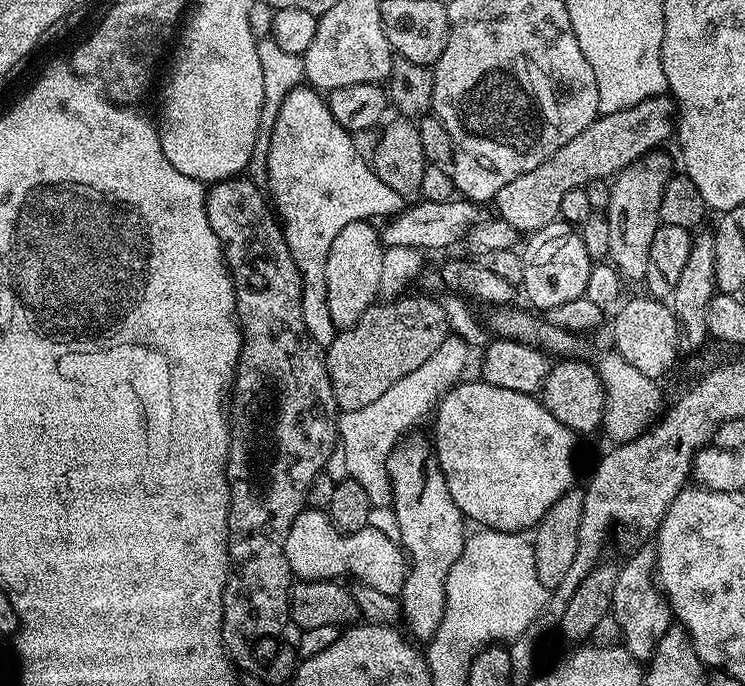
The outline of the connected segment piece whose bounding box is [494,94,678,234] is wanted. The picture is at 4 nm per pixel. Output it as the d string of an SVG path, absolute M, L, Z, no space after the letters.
M671 95L651 96L638 106L626 106L626 110L614 110L614 114L597 116L582 134L574 134L566 146L554 150L542 166L534 166L526 174L514 178L514 182L498 190L494 207L495 215L510 222L517 233L531 234L552 224L560 215L562 198L570 190L582 188L592 180L615 177L629 164L639 160L648 151L657 149L663 140L673 139L678 128L678 109Z

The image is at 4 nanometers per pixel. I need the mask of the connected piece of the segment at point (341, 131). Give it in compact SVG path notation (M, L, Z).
M301 86L290 90L288 97L276 115L268 140L268 180L272 183L270 200L282 221L286 246L290 246L290 254L298 266L300 276L304 279L302 286L302 318L314 342L322 346L334 342L338 329L334 318L330 316L330 306L326 296L326 260L330 254L330 246L334 246L334 238L350 222L359 220L375 221L375 216L391 218L406 207L406 197L398 194L390 185L383 184L371 163L356 149L353 133L348 132L330 114L328 101L317 89Z

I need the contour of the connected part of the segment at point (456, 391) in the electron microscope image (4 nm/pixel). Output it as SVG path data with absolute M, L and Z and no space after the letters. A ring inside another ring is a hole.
M482 378L475 379L457 384L456 387L448 389L440 397L434 409L434 417L436 416L436 436L434 435L436 457L440 460L440 469L446 478L450 496L454 498L454 502L460 507L460 513L464 517L471 523L473 520L476 526L493 528L499 532L524 534L535 529L546 514L546 510L550 510L550 506L554 506L554 502L558 502L558 498L562 498L562 494L566 494L573 487L572 479L576 476L576 468L572 465L572 455L576 452L578 436L573 429L566 427L562 422L558 422L554 418L554 414L550 414L550 410L546 410L546 406L535 395L518 390L502 390L502 386L490 386Z

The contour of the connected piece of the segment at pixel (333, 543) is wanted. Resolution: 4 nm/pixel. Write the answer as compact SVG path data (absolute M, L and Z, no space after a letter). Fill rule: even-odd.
M305 507L298 518L294 518L286 537L285 554L293 577L300 580L336 580L344 578L340 577L344 575L357 576L360 584L395 597L401 595L400 591L408 580L409 561L397 541L371 527L347 533L338 527L327 511L319 508Z

